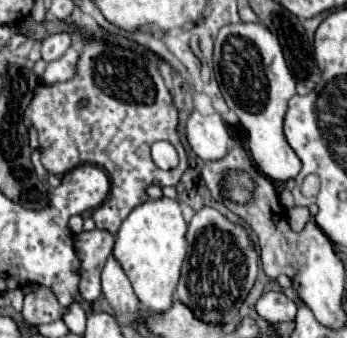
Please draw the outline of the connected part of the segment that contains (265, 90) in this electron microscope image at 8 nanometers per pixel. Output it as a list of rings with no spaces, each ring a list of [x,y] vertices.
[[[262,22],[222,26],[214,42],[214,72],[228,108],[238,114],[240,124],[248,130],[250,154],[260,172],[282,184],[296,178],[302,162],[282,132],[288,100],[296,94],[296,80],[286,66],[276,34],[272,34]]]

